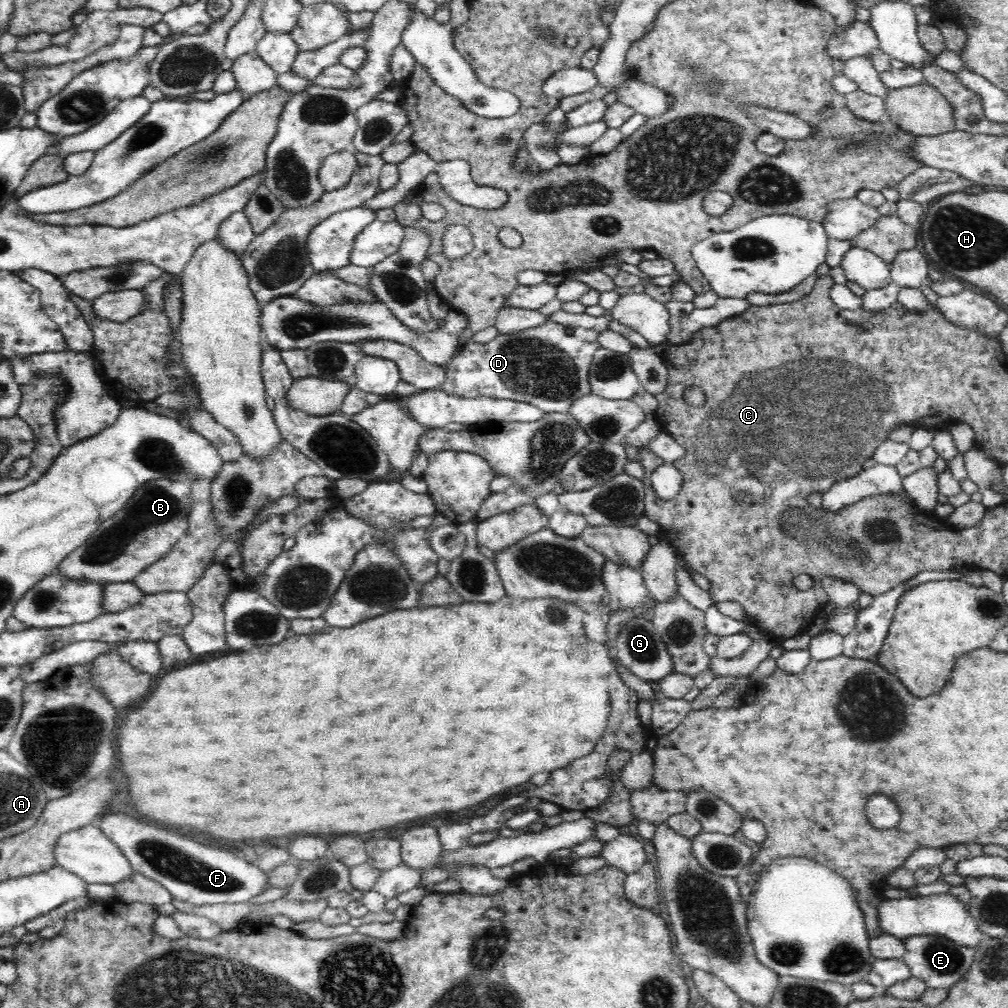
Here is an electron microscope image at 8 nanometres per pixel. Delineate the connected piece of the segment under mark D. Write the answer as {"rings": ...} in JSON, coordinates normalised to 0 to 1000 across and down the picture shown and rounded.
{"rings":[[[546,318],[544,321],[526,327],[510,329],[506,332],[494,331],[490,337],[482,341],[466,337],[456,343],[440,363],[442,377],[433,384],[443,393],[512,397],[533,403],[541,410],[563,410],[565,404],[573,397],[586,391],[584,367],[591,348],[596,344],[593,340],[594,332],[595,330],[589,326],[568,325]]]}

